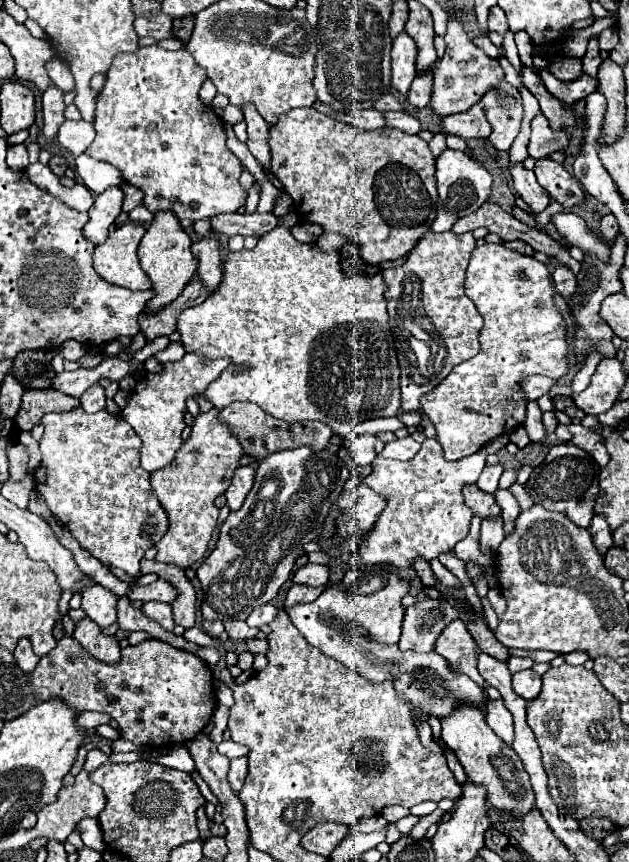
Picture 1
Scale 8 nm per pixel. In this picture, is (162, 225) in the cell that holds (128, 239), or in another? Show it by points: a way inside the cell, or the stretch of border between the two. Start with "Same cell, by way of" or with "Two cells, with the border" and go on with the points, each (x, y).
Two cells, with the border (146, 226), (145, 235), (138, 247), (138, 257), (145, 274), (151, 279), (152, 289)

